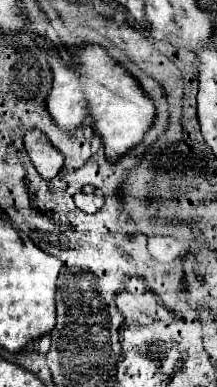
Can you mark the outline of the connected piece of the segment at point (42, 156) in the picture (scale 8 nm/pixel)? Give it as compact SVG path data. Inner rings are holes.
M29 130L23 138L23 144L33 166L45 180L51 180L59 174L63 166L63 154L57 148L51 148L51 142L43 136L43 132Z

